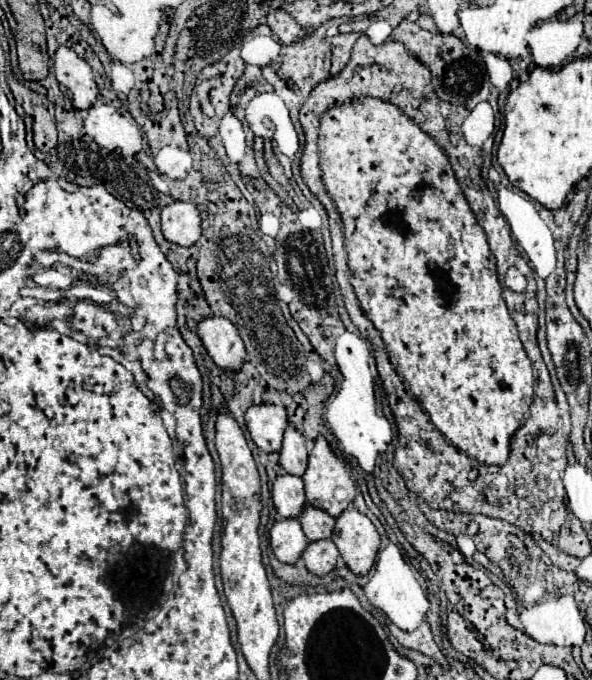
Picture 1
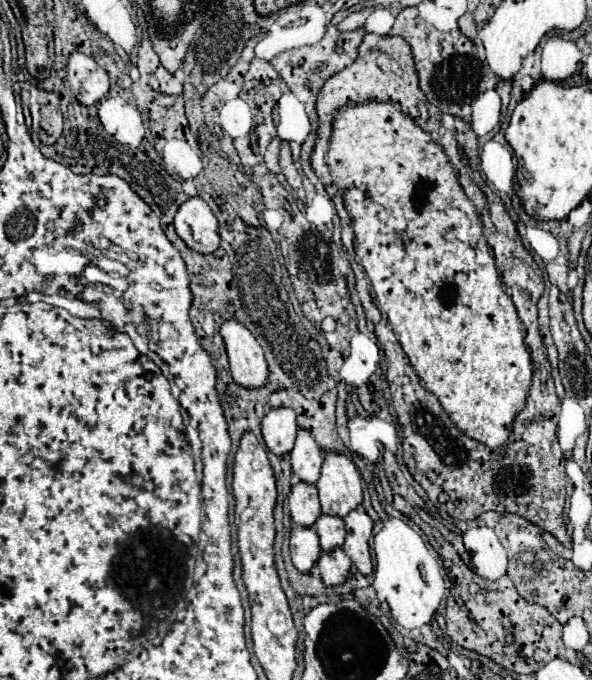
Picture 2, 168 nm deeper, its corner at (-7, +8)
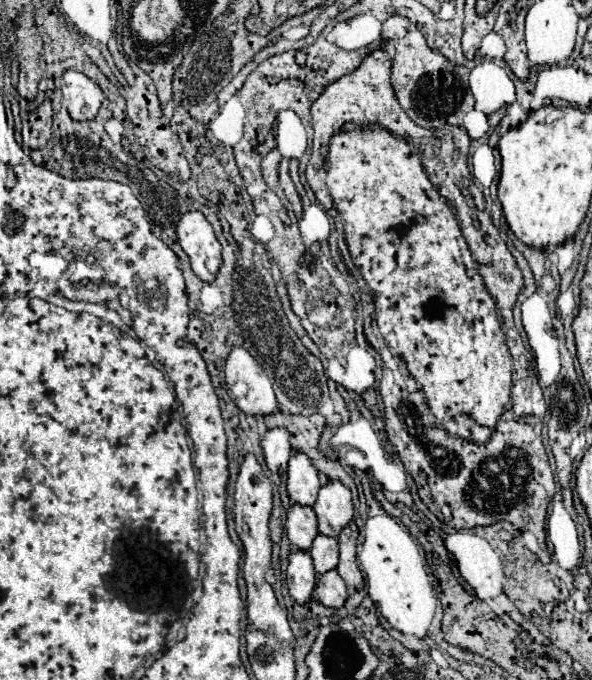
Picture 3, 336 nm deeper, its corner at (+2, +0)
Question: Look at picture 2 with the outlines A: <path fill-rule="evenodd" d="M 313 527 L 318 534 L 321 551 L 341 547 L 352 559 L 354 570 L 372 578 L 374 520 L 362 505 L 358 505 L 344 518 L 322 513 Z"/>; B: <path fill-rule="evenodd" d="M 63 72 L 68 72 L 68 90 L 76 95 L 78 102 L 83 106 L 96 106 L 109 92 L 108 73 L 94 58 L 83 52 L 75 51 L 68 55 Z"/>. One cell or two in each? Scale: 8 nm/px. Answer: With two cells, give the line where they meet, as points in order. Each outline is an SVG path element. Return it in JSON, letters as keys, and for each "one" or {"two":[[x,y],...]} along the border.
{"A":{"two":[[343,518],[345,534],[341,547]]},"B":"one"}

